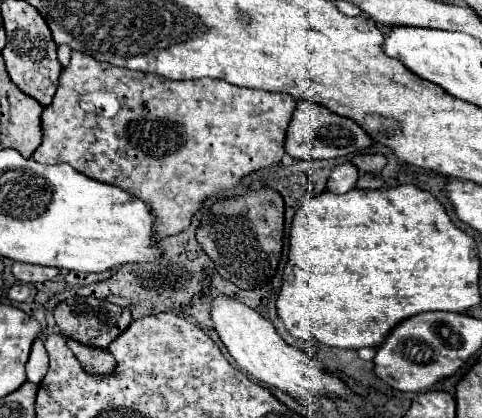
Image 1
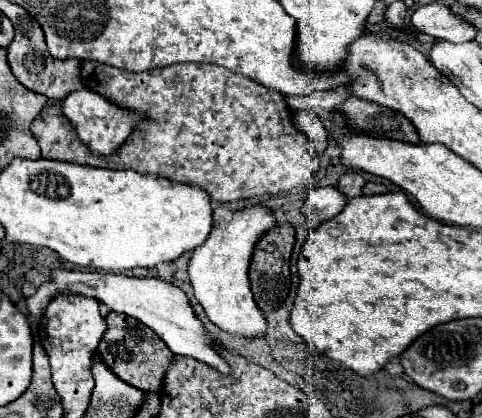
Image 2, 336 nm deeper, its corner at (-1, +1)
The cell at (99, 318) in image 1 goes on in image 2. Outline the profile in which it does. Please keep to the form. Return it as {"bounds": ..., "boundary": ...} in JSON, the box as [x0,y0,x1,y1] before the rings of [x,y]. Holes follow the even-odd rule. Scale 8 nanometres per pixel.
{"bounds":[97,313,173,391],"boundary":[[[109,313],[107,317],[107,331],[103,333],[99,347],[97,347],[97,357],[125,383],[141,389],[141,391],[159,391],[163,383],[163,373],[169,367],[173,353],[169,347],[149,329],[147,325],[141,325],[133,317],[125,317],[121,313]]]}

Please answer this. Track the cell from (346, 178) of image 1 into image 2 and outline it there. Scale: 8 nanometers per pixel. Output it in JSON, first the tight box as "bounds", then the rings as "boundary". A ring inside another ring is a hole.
{"bounds":[303,187,347,223],"boundary":[[[319,187],[310,189],[305,200],[303,213],[309,219],[315,219],[319,223],[333,219],[337,213],[343,211],[347,199],[337,187]]]}

